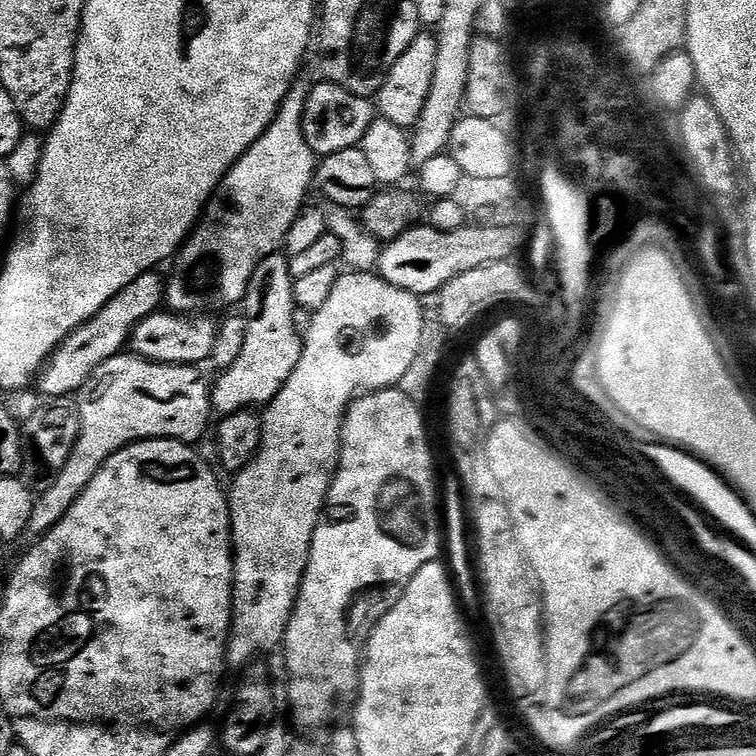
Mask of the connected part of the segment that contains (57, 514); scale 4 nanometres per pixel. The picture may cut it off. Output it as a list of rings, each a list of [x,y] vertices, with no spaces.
[[[135,354],[111,356],[91,376],[78,393],[78,411],[80,413],[80,437],[74,442],[74,450],[62,466],[62,470],[51,477],[48,489],[35,497],[32,506],[32,517],[28,528],[36,534],[43,533],[62,519],[70,510],[70,506],[80,497],[82,490],[98,474],[102,464],[105,464],[119,448],[138,440],[183,440],[196,442],[196,439],[208,428],[208,419],[214,416],[212,394],[209,381],[204,381],[199,367],[191,364],[156,364],[153,360],[144,360]]]

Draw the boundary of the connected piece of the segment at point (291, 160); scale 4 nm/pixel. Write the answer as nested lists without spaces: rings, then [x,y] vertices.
[[[297,79],[262,138],[258,138],[258,142],[254,142],[254,146],[250,146],[250,150],[246,150],[246,154],[242,154],[242,158],[228,171],[226,188],[228,184],[228,196],[232,199],[232,205],[224,212],[224,224],[201,223],[176,253],[176,269],[173,270],[172,277],[167,277],[166,280],[166,304],[171,311],[177,314],[208,314],[211,313],[211,308],[239,305],[244,299],[254,270],[258,270],[267,256],[281,251],[294,218],[305,207],[307,200],[304,199],[308,196],[308,187],[313,187],[318,163],[310,146],[306,146],[304,133],[304,107],[309,91],[309,81]]]

